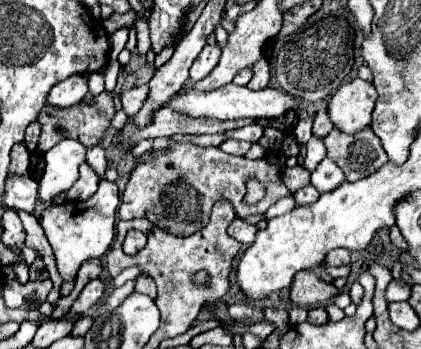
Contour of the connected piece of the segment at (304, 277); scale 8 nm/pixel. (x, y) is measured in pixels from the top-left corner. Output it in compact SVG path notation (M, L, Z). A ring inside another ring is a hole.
M311 270L297 272L291 284L291 300L301 308L313 308L325 304L337 296L337 288L319 280Z

